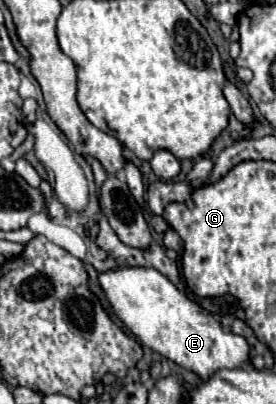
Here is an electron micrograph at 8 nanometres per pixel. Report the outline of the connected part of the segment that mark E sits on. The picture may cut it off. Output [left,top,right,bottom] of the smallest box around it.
[99,268,249,380]

